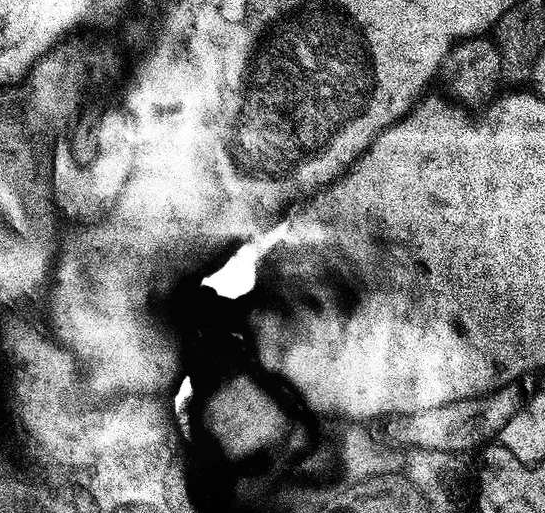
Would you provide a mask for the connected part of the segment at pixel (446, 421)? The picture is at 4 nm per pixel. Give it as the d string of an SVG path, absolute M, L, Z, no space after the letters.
M513 382L496 389L495 392L489 392L487 396L471 396L458 402L434 406L434 410L424 410L413 416L398 416L389 419L387 421L388 436L400 444L405 444L405 449L408 450L421 448L422 450L442 450L453 454L465 454L464 452L470 451L471 448L478 447L477 449L479 449L481 446L495 441L499 437L502 426L506 426L506 422L510 422L510 418L514 418L514 414L518 414L524 407L526 395L524 396L520 386L519 383Z

